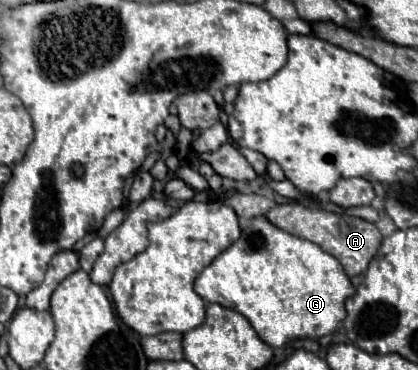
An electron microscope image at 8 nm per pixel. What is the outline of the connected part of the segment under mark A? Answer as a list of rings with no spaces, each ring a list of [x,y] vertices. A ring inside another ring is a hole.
[[[286,202],[286,204],[274,206],[266,216],[274,226],[278,226],[294,236],[306,238],[306,240],[318,244],[324,252],[332,254],[344,266],[344,272],[348,276],[364,274],[382,242],[382,234],[378,232],[378,228],[372,222],[366,222],[362,218],[348,216],[348,214],[336,214],[336,212],[328,212],[328,210],[310,208],[300,202]]]

